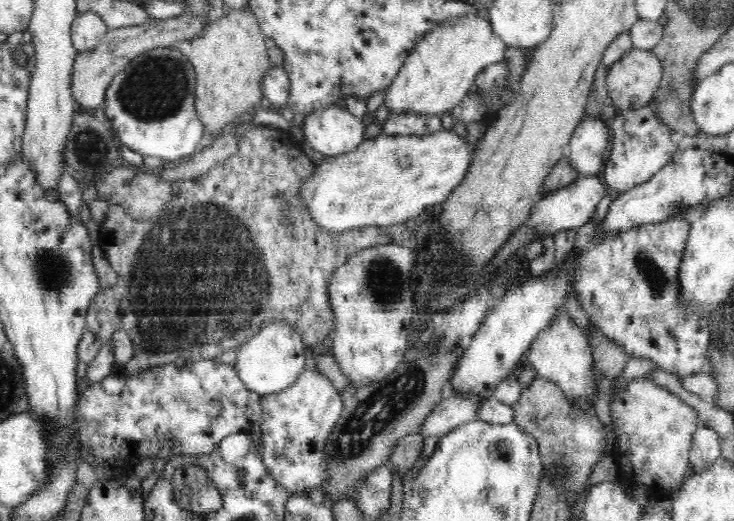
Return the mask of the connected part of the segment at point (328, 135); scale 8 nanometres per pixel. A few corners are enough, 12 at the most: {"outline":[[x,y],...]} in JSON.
{"outline":[[346,106],[307,115],[304,147],[331,158],[364,142],[366,124]]}

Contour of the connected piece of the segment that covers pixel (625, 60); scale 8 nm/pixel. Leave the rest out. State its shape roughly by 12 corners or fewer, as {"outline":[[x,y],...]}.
{"outline":[[628,50],[607,72],[617,110],[655,99],[663,67],[652,53]]}

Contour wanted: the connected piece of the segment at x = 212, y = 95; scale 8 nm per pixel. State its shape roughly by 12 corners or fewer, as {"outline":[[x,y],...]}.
{"outline":[[252,11],[191,41],[195,109],[216,139],[260,108],[274,67]]}

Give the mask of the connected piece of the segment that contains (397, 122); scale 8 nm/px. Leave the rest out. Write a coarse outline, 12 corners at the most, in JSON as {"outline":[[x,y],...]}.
{"outline":[[392,113],[383,126],[388,136],[432,136],[440,116]]}

